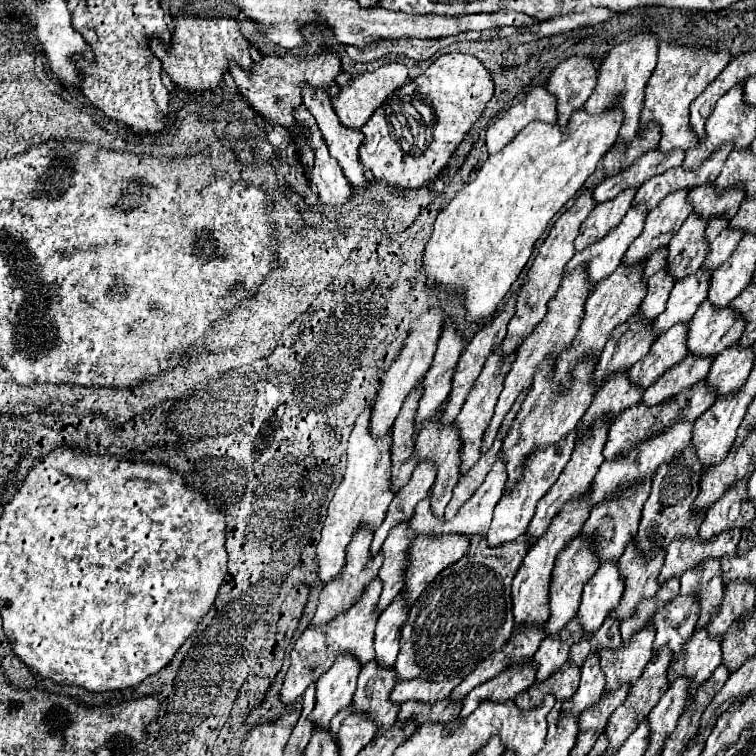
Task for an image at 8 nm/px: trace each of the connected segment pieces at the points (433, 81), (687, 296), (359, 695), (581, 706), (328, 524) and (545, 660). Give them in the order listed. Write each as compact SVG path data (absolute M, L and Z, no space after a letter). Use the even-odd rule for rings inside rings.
M464 53L440 55L420 77L408 79L400 89L390 93L360 129L364 133L360 147L362 165L388 185L410 189L426 185L446 167L454 149L482 115L492 93L492 77L476 57ZM404 139L408 151L400 145Z
M702 269L682 279L682 283L676 283L670 293L666 311L656 317L654 327L662 333L676 323L690 321L698 305L706 299L708 287L710 287L710 275L706 275L706 271L702 273Z
M374 659L366 663L360 671L358 689L354 693L356 713L366 713L380 729L390 729L400 711L400 705L390 701L390 691L396 683L398 675L394 675L394 667L378 667Z
M598 653L590 655L590 659L586 659L586 663L582 663L580 673L582 673L582 677L580 677L580 685L578 685L576 693L572 695L570 701L566 701L562 705L562 711L572 713L572 715L580 715L586 707L594 705L604 691L604 675L602 675L602 669L598 663Z
M374 401L358 415L348 441L348 465L334 499L328 505L328 517L322 527L322 539L316 549L318 573L324 583L340 575L346 561L346 545L352 541L354 531L360 525L370 525L376 529L386 515L386 509L394 495L390 495L390 431L382 437L370 435L370 411Z
M574 615L574 619L562 629L562 635L546 637L540 643L534 655L534 661L538 663L538 671L536 671L538 681L548 679L560 665L568 661L570 647L580 639L580 635L582 635L582 627L578 627L578 615Z

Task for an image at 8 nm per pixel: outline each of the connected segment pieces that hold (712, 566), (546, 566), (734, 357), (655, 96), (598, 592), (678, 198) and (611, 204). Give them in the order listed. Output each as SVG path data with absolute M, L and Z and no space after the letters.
M706 559L706 563L702 563L700 567L684 571L680 577L680 585L682 595L698 595L700 599L700 619L696 625L708 625L710 619L718 613L724 593L720 559Z
M586 495L586 499L578 499L578 503L568 503L566 507L562 507L562 511L558 511L558 519L554 519L554 523L550 523L550 531L546 531L546 535L542 535L542 539L538 539L538 543L534 543L534 547L528 549L522 567L516 571L514 575L514 583L512 583L512 599L514 599L514 621L516 627L524 627L524 625L544 625L548 615L550 615L550 579L552 579L552 569L554 569L554 561L560 553L560 549L580 533L582 525L586 523L590 515L590 495Z
M734 343L734 347L728 347L726 351L722 351L722 355L716 355L706 381L712 385L718 397L726 393L736 393L750 375L752 361L754 361L752 347L744 349L738 347L738 343Z
M658 41L658 65L646 85L646 101L640 113L640 127L646 129L646 123L656 121L662 127L660 149L690 149L696 145L694 129L690 127L690 103L718 77L718 73L728 65L728 51L706 51L704 47L686 47L680 43Z
M600 563L598 571L586 581L586 587L582 591L582 603L578 609L586 635L592 635L596 629L600 629L606 615L610 615L610 611L618 605L622 591L624 583L618 571L618 563Z
M688 189L674 191L662 199L646 217L646 225L638 239L628 247L624 255L626 265L636 265L636 261L646 261L656 249L670 243L674 233L682 227L686 217L692 213L688 201Z
M630 187L618 193L614 199L596 205L580 227L580 235L576 237L576 251L582 251L590 243L602 239L608 231L612 231L622 221L626 211L630 209L636 191L638 187Z

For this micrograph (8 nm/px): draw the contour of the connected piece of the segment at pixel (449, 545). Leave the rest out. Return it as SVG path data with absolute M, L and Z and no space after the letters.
M422 535L418 537L408 553L406 567L406 601L412 605L426 585L436 579L446 567L454 565L466 555L470 539L464 535Z

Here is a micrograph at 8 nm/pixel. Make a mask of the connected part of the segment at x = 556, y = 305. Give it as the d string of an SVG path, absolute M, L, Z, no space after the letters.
M576 267L574 271L570 271L570 275L564 275L558 295L548 303L548 313L546 313L544 319L538 323L538 327L534 327L534 331L524 339L524 343L522 343L520 349L518 349L518 357L516 357L510 373L508 373L506 379L504 379L504 389L502 389L500 399L498 399L498 403L496 403L494 417L492 417L492 421L490 421L488 431L484 433L482 451L488 451L488 449L492 447L492 441L494 441L494 437L496 437L496 433L498 433L498 427L500 427L502 419L506 417L506 413L510 411L512 403L516 401L516 397L518 397L526 387L532 385L532 379L534 379L534 373L536 373L540 361L542 361L548 353L560 355L560 353L572 343L572 339L576 337L576 331L578 331L578 327L580 327L582 315L584 315L584 303L586 303L588 293L590 293L590 283L586 283L586 271L582 271L582 267Z

